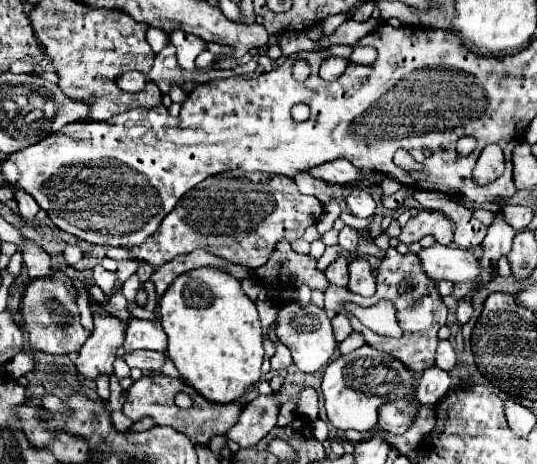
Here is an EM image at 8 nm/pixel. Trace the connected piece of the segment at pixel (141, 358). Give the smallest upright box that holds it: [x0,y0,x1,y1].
[125,350,167,370]

